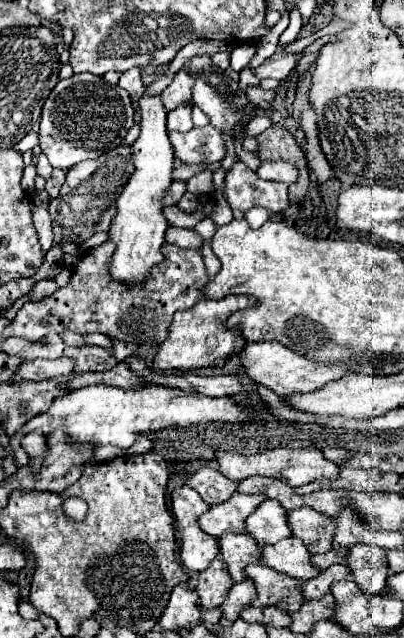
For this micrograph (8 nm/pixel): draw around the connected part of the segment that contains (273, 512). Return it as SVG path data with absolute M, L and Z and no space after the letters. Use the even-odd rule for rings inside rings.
M267 499L247 517L247 533L253 535L253 539L259 545L277 543L285 537L291 537L291 529L285 517L287 511L281 505L277 505L277 501Z

